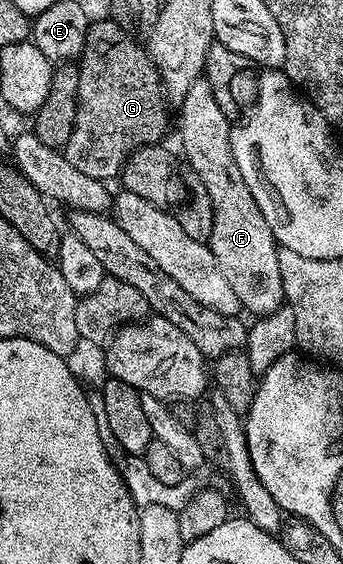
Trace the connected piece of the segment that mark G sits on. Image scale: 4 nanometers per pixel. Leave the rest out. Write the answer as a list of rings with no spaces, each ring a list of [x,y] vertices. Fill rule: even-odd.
[[[92,20],[87,27],[83,56],[78,58],[79,86],[77,87],[77,119],[73,135],[61,152],[81,171],[93,179],[107,183],[110,177],[118,178],[123,172],[127,156],[143,145],[153,145],[164,140],[167,133],[167,109],[169,102],[163,91],[163,80],[151,54],[127,30],[106,25],[103,21]]]

